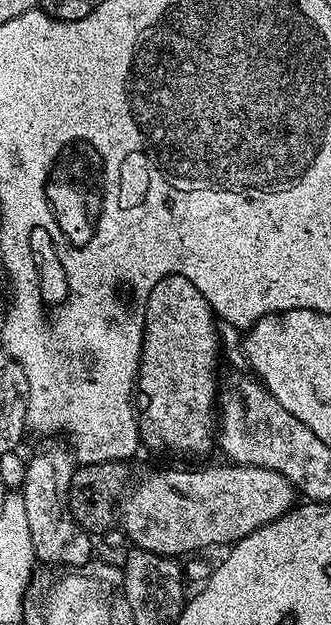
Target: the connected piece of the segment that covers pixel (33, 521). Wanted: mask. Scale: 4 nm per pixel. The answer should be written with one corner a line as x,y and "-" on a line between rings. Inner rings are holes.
69,447
46,448
26,460
26,473
20,485
22,509
28,518
28,534
32,534
35,557
46,564
63,564
66,570
91,563
91,533
83,530
70,513
70,483
76,467

